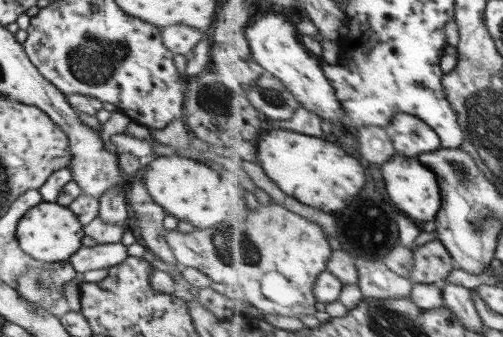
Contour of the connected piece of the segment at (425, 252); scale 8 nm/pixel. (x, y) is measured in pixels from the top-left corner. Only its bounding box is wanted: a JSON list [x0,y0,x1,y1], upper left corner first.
[411,238,456,284]

